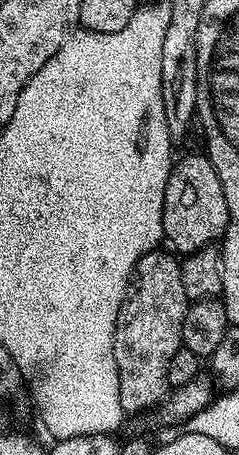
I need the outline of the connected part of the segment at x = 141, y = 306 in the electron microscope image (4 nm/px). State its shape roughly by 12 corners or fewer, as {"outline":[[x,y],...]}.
{"outline":[[141,253],[113,349],[125,414],[169,396],[191,301],[178,257]]}

